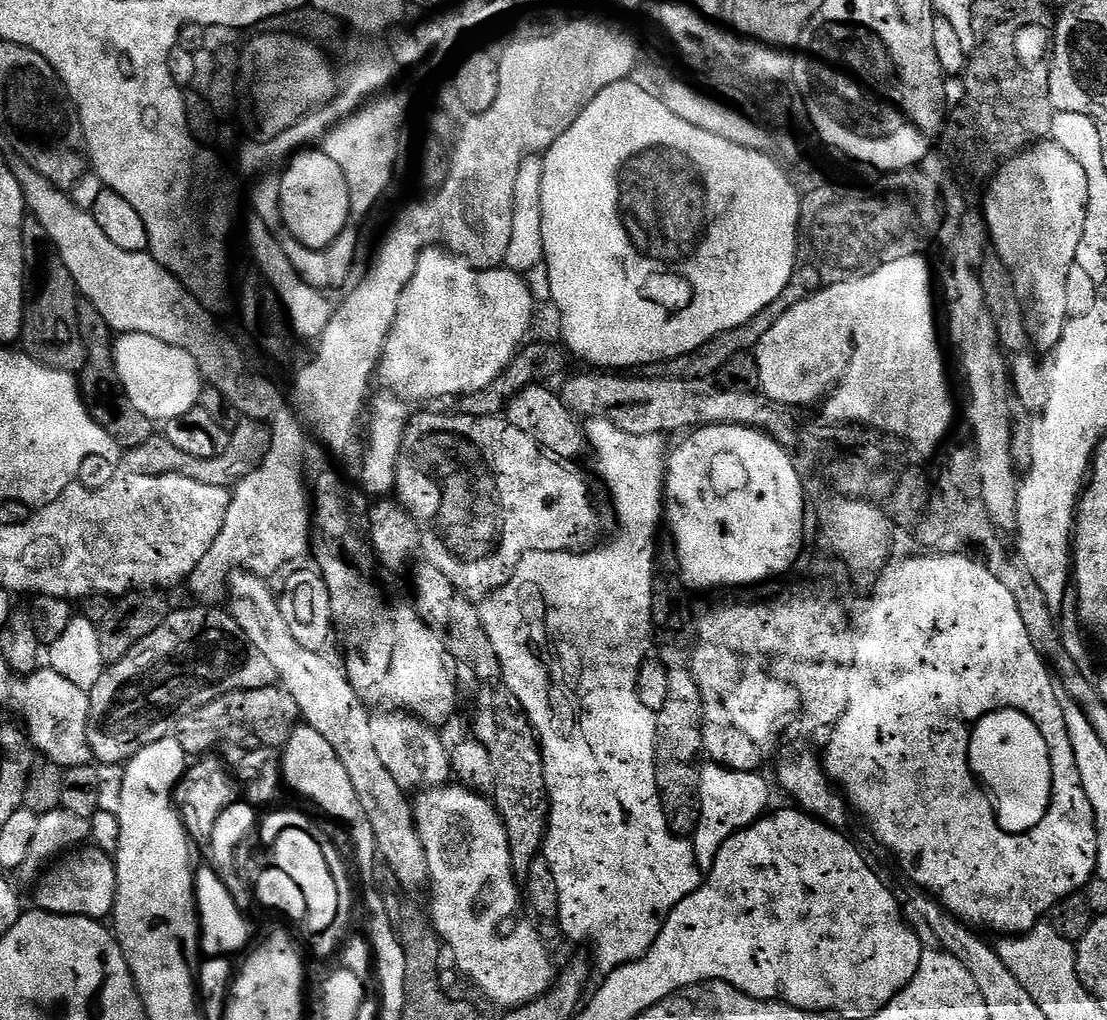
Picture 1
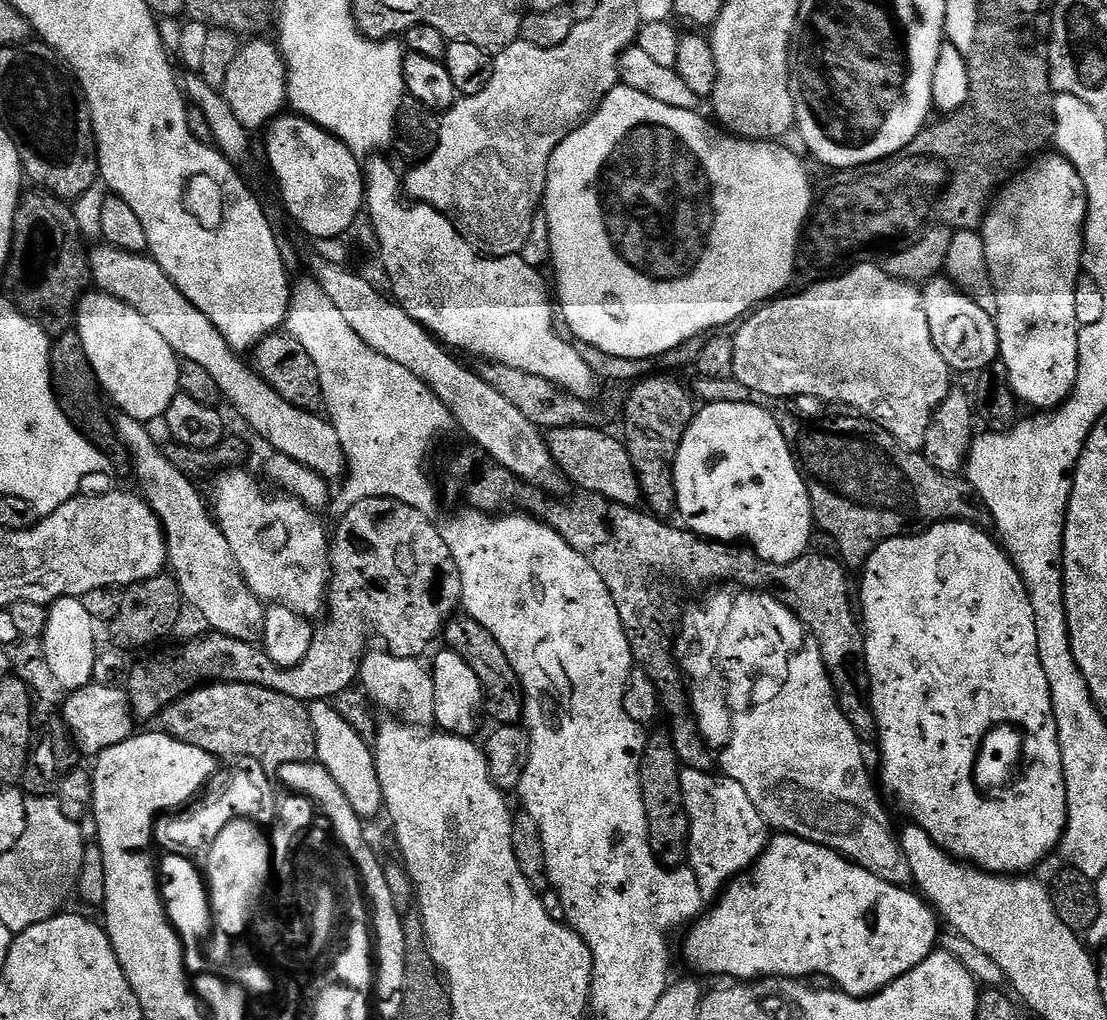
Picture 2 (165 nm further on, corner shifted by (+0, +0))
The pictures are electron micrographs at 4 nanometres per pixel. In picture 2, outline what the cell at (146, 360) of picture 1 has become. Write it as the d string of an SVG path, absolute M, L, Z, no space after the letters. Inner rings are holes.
M90 292L81 295L76 306L74 330L80 335L80 341L86 350L86 358L90 362L93 374L96 375L96 383L100 385L103 395L120 407L119 411L123 415L145 422L159 421L168 411L172 399L180 392L181 361L176 352L170 350L170 346L166 346L166 341L154 331L154 326L150 326L150 322L146 322L146 318L138 314L138 310L134 310L118 298L107 296L105 292Z

